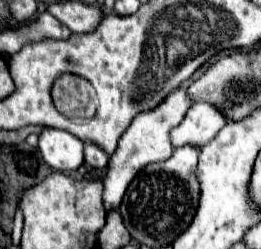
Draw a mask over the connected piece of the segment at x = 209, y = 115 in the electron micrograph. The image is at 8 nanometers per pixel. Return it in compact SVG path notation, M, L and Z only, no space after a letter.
M196 102L188 110L182 124L170 132L172 144L174 144L174 148L186 146L186 144L202 148L226 124L228 124L228 118L226 118L226 114L222 114L222 110L218 110L218 106L214 106L210 102Z

